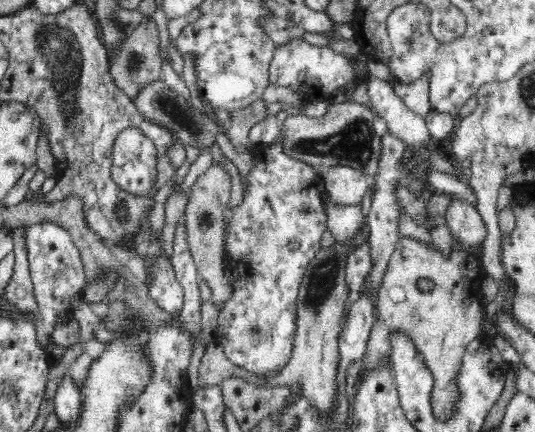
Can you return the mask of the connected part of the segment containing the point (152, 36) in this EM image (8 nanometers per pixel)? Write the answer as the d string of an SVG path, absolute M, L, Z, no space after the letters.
M148 16L139 22L139 25L136 25L127 44L120 47L118 51L120 61L109 62L109 74L111 74L111 79L117 84L117 87L124 91L124 94L127 95L130 100L137 97L141 86L162 78L161 69L163 69L163 63L159 51L161 51L161 47L159 46L157 25L155 25L153 18Z

